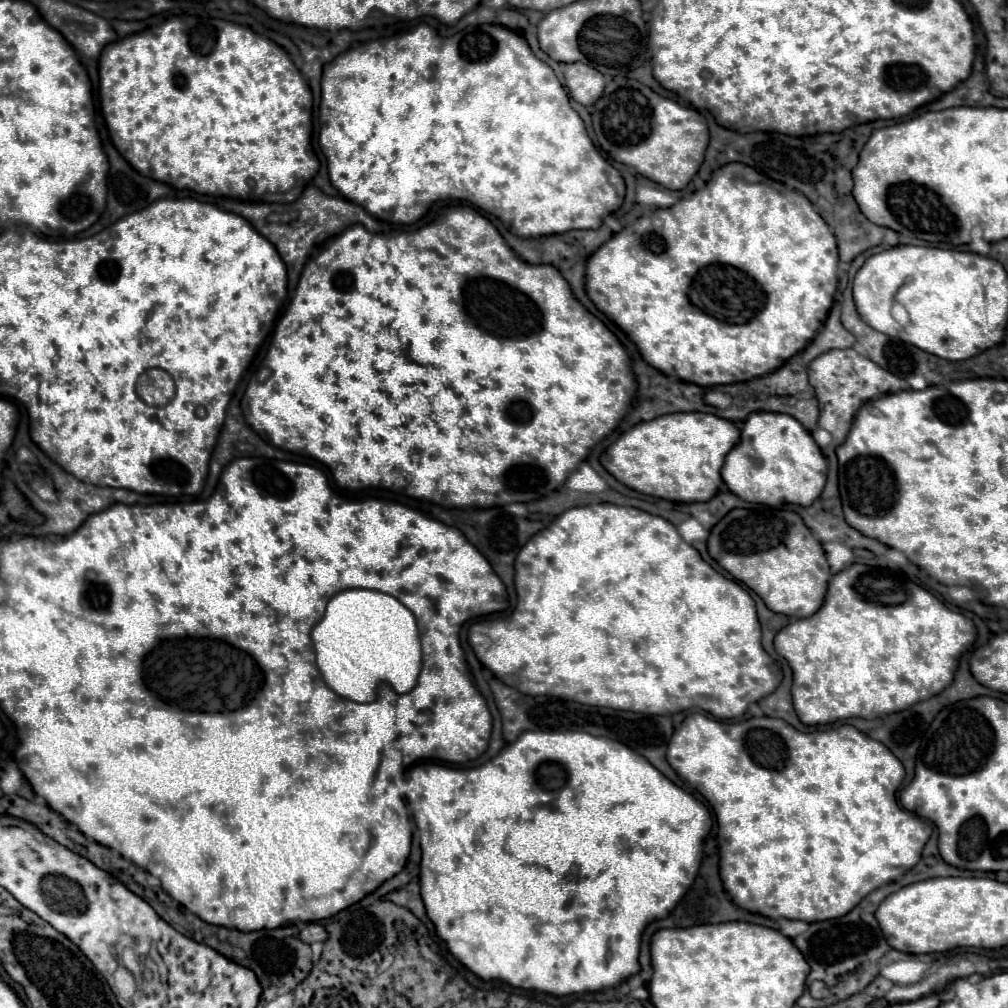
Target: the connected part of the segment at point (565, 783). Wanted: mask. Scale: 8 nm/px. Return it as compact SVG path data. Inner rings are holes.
M578 730L522 732L520 738L504 746L498 756L470 770L456 770L436 762L416 764L406 774L406 798L420 834L420 888L426 914L436 928L436 936L444 940L448 952L478 978L500 980L514 988L552 996L572 996L616 988L626 978L640 972L638 954L642 932L650 922L666 918L684 898L686 890L694 884L704 858L702 844L712 828L712 816L708 808L692 794L670 782L644 756L624 746L622 742ZM534 900L538 900L538 932L534 932Z

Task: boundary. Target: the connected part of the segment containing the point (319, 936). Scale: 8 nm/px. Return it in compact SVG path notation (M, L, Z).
M310 922L310 924L304 924L300 928L300 936L306 944L312 944L312 942L324 942L328 938L328 932L324 930L324 926L320 926L316 922Z

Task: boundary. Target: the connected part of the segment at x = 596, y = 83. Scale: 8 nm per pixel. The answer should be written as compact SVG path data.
M568 64L564 72L569 95L582 106L592 106L604 92L604 76L588 64Z

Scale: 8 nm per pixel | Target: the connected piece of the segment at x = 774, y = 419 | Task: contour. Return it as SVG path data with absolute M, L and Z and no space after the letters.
M754 412L742 428L740 444L728 454L722 478L730 492L746 502L810 506L826 486L826 458L810 432L788 414Z

